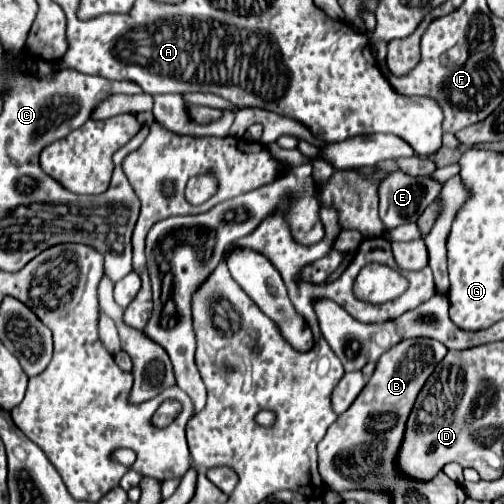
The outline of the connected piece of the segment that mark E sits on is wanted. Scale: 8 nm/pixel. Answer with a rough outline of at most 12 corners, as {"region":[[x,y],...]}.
{"region":[[402,171],[378,185],[386,229],[418,221],[440,183]]}

